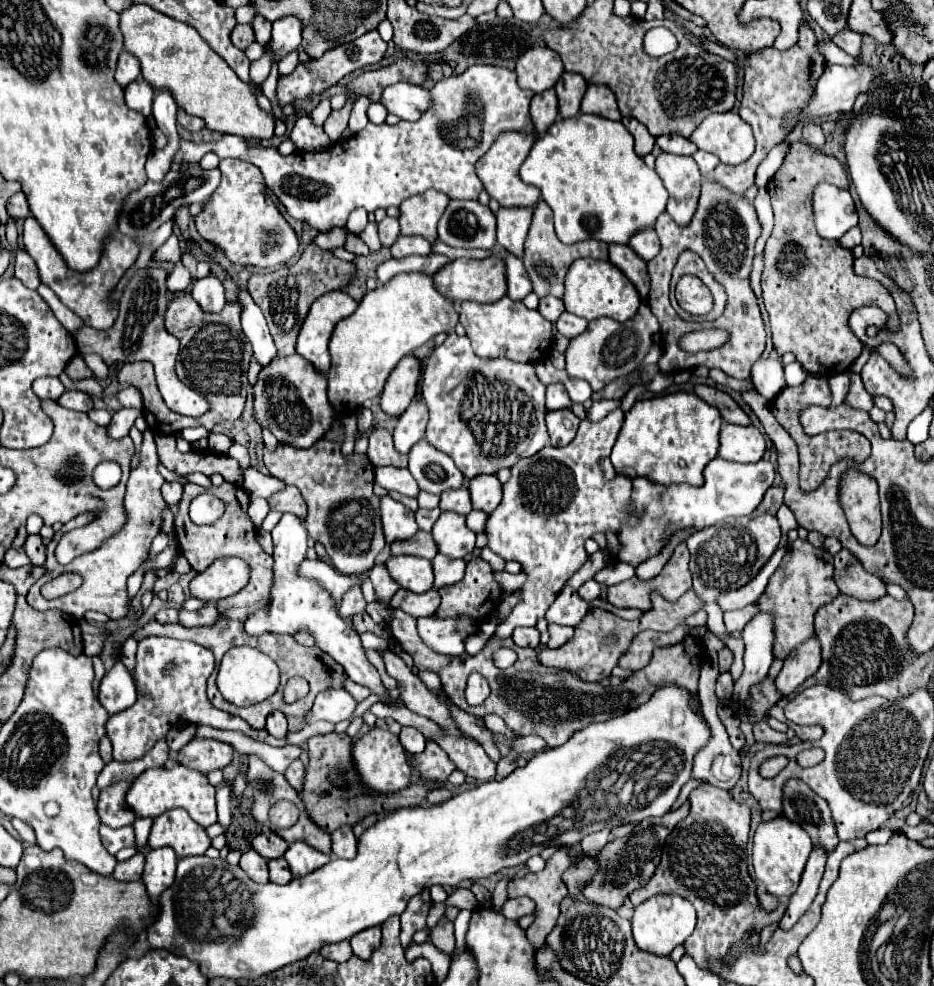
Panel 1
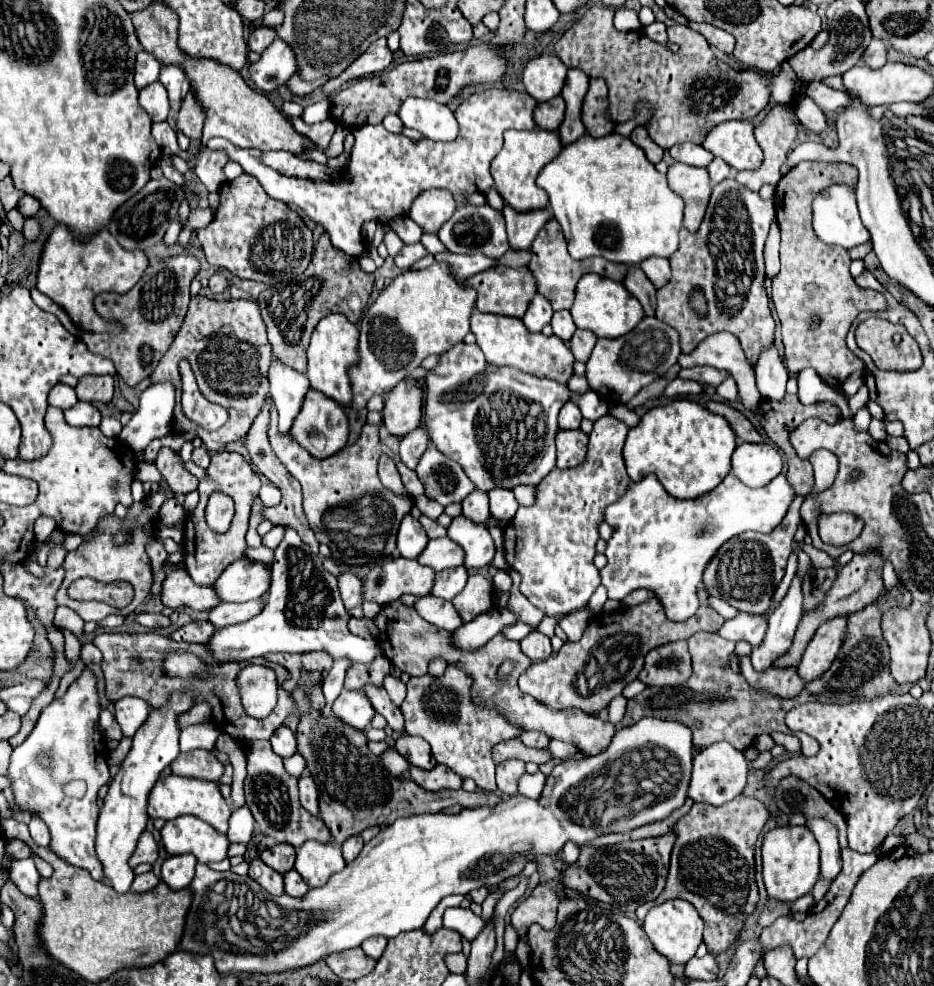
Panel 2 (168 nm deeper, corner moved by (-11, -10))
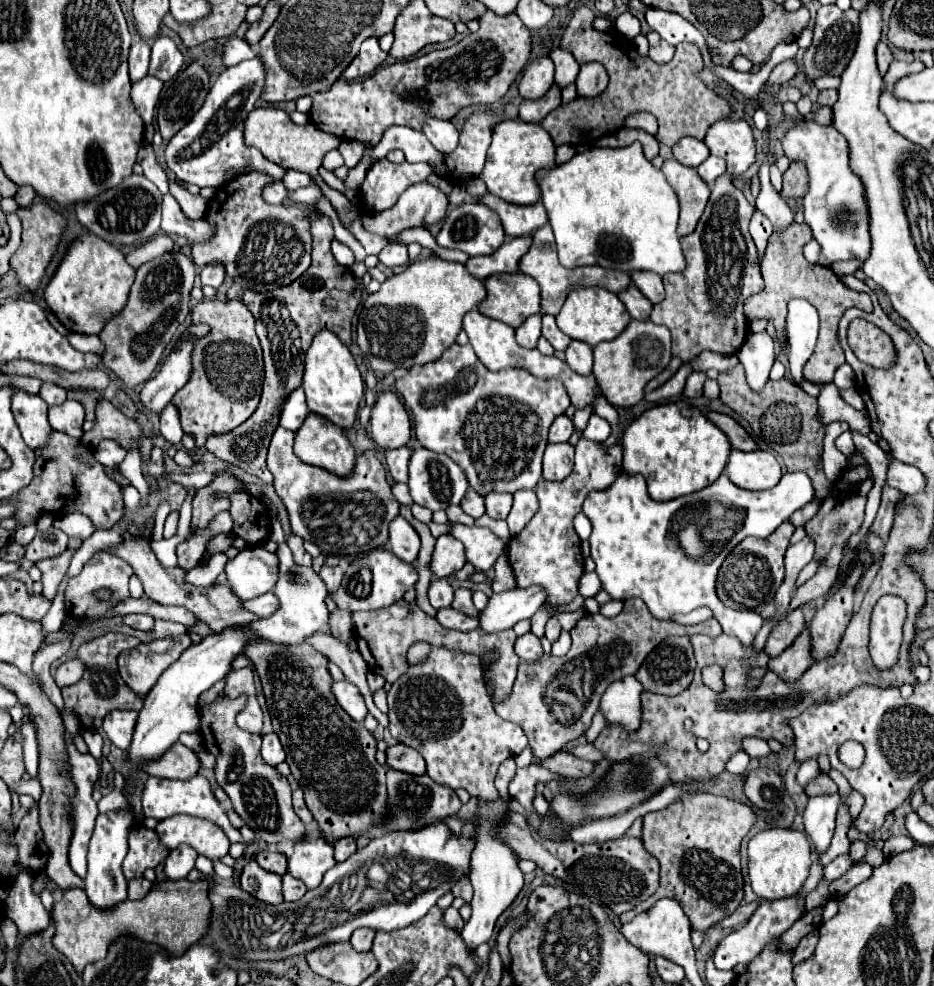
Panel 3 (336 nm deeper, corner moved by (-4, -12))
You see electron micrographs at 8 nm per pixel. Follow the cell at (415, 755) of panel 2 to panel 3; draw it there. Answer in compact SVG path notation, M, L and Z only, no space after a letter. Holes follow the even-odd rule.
M400 743L400 745L388 747L386 755L388 755L388 767L392 767L396 771L410 773L410 775L424 775L426 773L424 757L412 747L404 747Z

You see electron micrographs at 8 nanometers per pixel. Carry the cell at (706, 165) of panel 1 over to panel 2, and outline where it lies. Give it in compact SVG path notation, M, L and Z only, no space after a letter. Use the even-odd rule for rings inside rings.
M713 159L709 163L707 171L709 171L709 177L711 177L713 183L721 183L723 179L727 179L731 175L731 167L723 159Z

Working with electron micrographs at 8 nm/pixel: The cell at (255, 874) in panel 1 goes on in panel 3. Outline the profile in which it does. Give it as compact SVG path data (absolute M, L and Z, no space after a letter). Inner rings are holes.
M250 861L240 877L242 889L256 897L262 903L270 903L270 905L278 905L282 903L282 879L274 873L264 871L256 861Z

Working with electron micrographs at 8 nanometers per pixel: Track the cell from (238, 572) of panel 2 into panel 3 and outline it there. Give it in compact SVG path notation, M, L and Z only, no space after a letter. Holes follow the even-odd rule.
M246 547L226 563L228 585L242 599L254 599L272 591L278 581L278 555L260 547Z

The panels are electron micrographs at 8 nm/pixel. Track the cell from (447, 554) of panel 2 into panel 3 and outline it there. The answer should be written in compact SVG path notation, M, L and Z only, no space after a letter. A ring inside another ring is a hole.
M442 535L436 539L436 549L432 555L430 571L436 577L450 577L454 571L462 569L466 563L464 545L452 535Z

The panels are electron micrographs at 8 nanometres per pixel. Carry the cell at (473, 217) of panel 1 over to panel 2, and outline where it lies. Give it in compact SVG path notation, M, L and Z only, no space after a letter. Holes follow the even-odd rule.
M463 205L459 207L453 217L439 229L441 243L451 251L451 253L463 253L463 255L471 255L471 253L483 253L495 261L499 261L507 251L509 251L509 243L507 243L507 233L505 233L505 221L503 221L503 213L495 211L489 205L477 207L477 205Z

